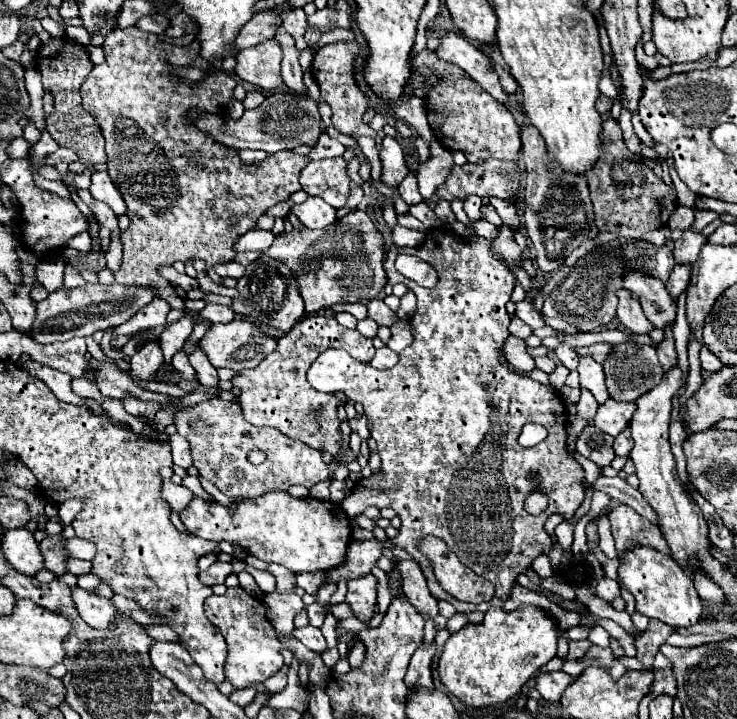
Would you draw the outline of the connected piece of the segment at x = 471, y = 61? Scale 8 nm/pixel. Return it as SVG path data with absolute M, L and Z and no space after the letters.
M447 33L445 37L441 37L437 55L443 61L459 65L495 101L499 101L499 103L507 103L509 101L509 95L503 91L503 87L499 83L499 77L495 73L491 61L473 43L469 43L465 37L455 35L455 33Z

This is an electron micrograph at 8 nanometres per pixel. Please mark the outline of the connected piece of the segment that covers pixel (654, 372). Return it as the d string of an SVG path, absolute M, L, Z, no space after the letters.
M625 341L625 343L613 345L613 351L607 355L603 363L603 371L605 371L609 395L615 401L637 401L641 395L645 395L645 391L651 391L653 387L657 387L657 383L661 381L663 367L657 359L655 347Z

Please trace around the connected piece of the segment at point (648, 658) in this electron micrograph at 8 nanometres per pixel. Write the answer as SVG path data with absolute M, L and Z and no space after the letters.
M653 619L649 623L647 631L635 639L635 647L637 650L636 658L643 665L653 665L655 655L659 653L659 647L667 641L667 637L673 633L673 629L665 623L659 623L657 619Z

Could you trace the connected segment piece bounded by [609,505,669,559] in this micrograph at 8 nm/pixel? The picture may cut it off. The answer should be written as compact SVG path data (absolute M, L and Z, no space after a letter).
M619 505L609 513L611 521L611 533L615 537L615 547L619 559L629 551L631 547L653 547L661 553L669 555L669 545L665 543L661 531L653 527L647 519L643 519L637 511L633 511L629 505Z

